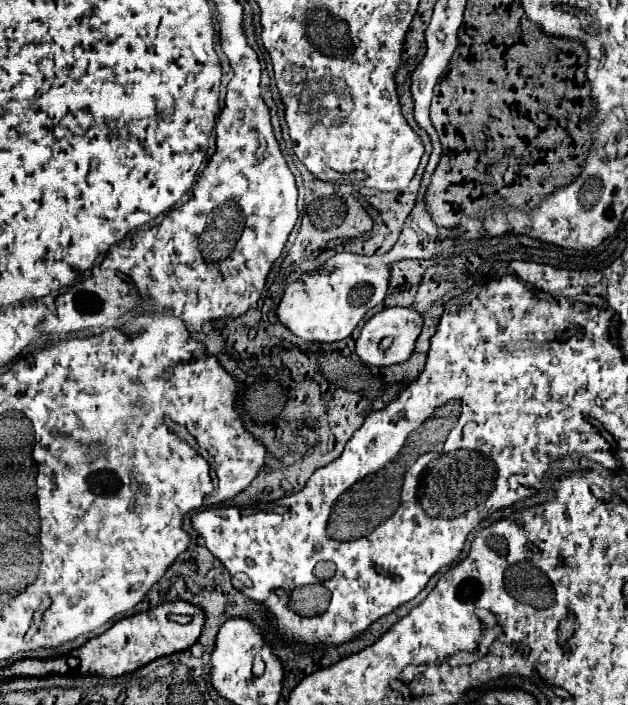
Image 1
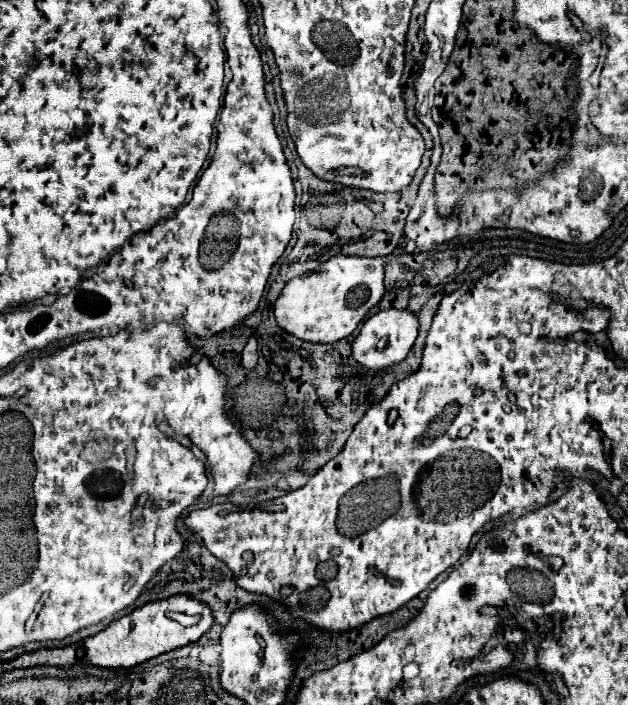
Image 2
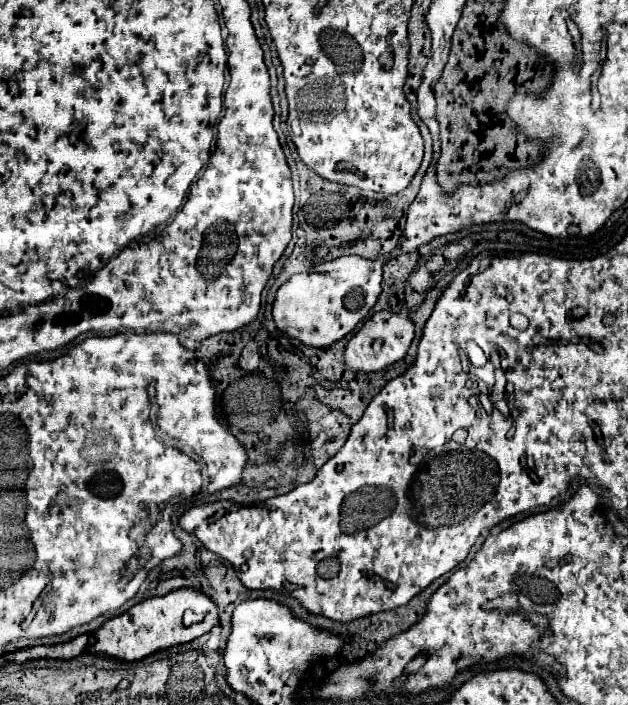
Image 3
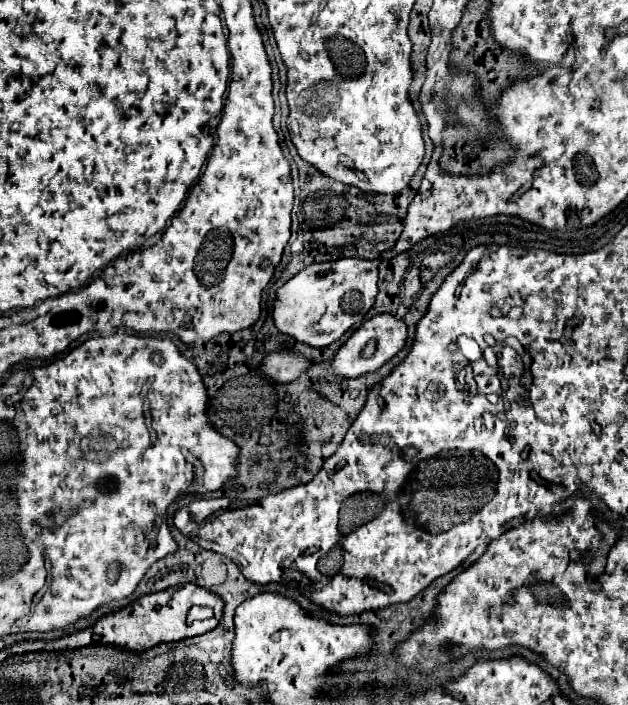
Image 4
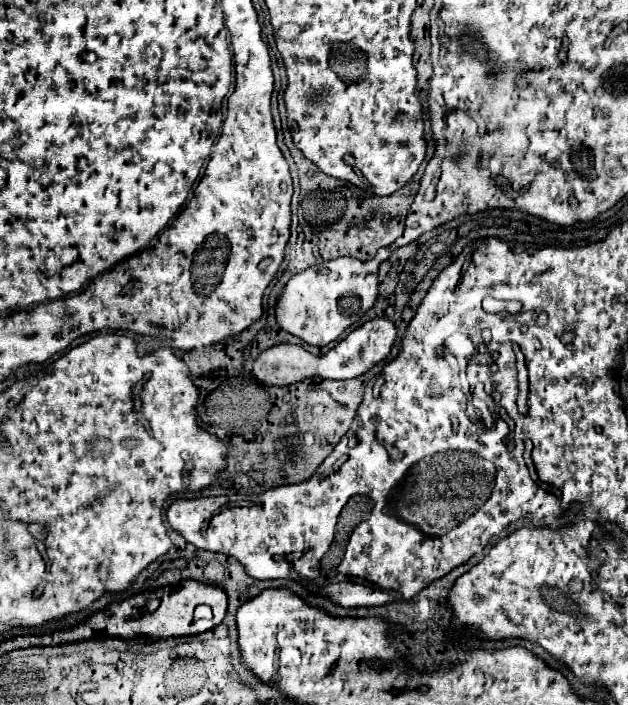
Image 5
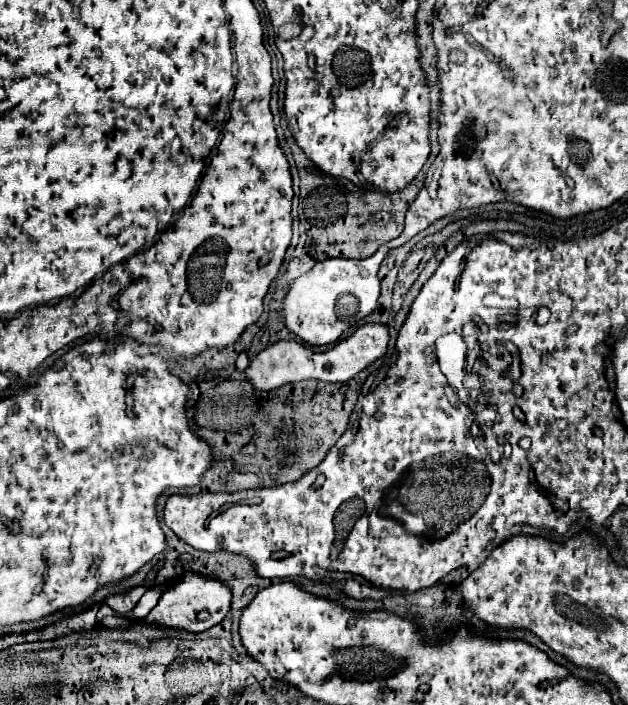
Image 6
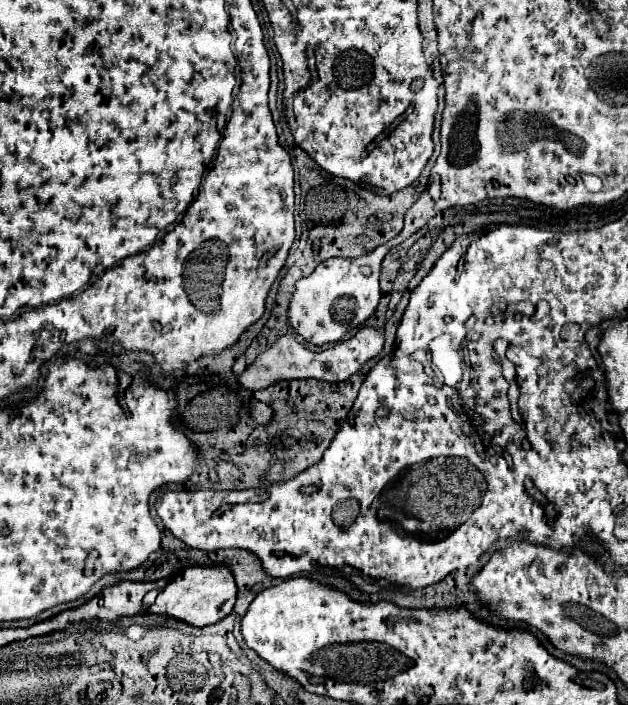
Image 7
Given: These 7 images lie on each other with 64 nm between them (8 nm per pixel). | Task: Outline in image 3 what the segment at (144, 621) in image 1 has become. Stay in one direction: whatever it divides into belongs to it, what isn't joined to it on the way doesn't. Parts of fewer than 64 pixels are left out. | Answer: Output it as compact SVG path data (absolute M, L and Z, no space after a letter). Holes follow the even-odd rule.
M180 588L176 592L170 592L168 596L148 598L144 602L132 606L128 612L112 618L112 620L106 620L104 626L92 634L92 642L88 644L86 650L100 658L114 658L120 662L138 662L154 652L192 642L194 638L210 632L216 624L218 624L216 604L212 604L212 600L208 600L208 596L200 596L198 592L192 592L188 588ZM186 610L204 612L206 616L202 622L186 628L182 624L182 614Z

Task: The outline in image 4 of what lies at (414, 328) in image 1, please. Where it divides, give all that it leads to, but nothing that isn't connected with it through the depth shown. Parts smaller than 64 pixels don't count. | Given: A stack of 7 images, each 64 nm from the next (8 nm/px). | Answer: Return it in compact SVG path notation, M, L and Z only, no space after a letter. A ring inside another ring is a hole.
M376 314L374 318L366 320L346 340L346 344L336 352L336 356L332 360L332 368L338 376L344 376L344 378L358 378L362 374L374 372L380 366L384 366L390 358L394 358L406 346L406 338L408 338L408 328L406 328L404 320L400 320L392 314Z

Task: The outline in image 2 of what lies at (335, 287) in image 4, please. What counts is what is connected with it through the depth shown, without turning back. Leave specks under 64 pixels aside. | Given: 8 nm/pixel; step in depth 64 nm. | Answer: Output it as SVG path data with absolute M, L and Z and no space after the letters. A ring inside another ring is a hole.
M338 254L324 262L318 272L296 276L284 286L274 306L276 322L300 340L332 344L356 330L368 310L380 302L384 290L384 272L378 266L378 258Z

